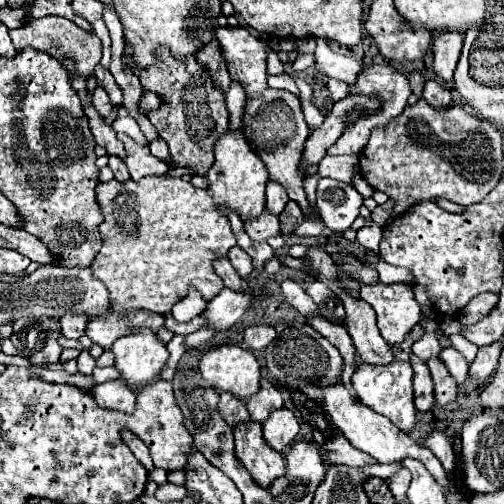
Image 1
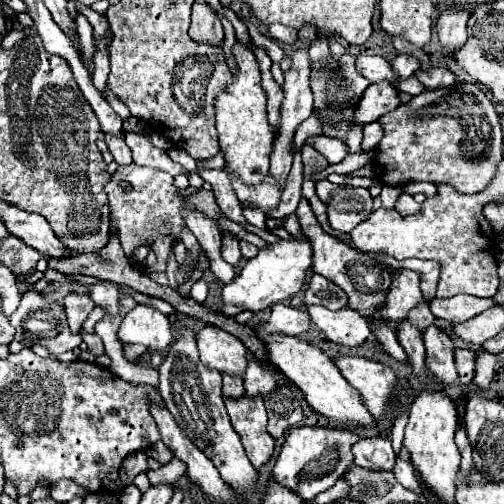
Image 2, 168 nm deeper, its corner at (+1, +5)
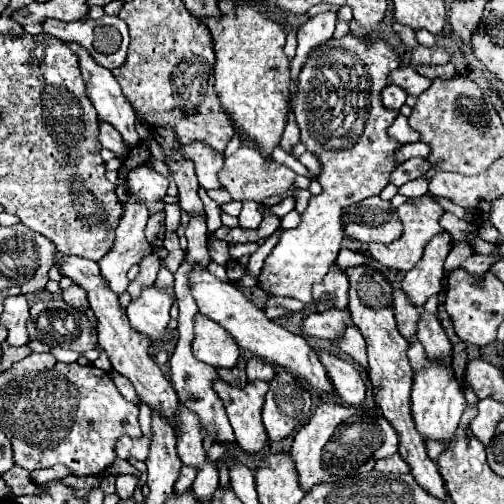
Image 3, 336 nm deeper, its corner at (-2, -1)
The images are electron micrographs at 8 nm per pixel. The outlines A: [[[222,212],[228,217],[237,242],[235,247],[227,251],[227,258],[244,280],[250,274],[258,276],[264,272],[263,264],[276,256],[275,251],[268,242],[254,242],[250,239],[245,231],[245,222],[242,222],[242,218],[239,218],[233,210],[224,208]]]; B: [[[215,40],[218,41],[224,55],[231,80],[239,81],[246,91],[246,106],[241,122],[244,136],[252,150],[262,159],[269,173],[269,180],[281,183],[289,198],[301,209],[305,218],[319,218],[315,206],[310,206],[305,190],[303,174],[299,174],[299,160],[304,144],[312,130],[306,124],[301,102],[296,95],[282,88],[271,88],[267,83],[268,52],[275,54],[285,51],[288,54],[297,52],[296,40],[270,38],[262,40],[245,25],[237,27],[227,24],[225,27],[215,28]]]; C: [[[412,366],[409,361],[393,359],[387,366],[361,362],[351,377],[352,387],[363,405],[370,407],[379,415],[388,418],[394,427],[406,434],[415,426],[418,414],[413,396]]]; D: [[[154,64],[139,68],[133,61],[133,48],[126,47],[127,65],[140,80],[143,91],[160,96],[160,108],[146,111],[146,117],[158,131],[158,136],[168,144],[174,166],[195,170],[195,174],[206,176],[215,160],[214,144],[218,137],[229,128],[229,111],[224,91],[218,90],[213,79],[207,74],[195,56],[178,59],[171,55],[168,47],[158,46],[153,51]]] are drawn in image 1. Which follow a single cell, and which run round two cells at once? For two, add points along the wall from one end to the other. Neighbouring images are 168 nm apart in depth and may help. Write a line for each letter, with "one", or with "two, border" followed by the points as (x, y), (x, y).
A: two, border (237, 245), (250, 257), (254, 273)
B: one
C: one
D: one

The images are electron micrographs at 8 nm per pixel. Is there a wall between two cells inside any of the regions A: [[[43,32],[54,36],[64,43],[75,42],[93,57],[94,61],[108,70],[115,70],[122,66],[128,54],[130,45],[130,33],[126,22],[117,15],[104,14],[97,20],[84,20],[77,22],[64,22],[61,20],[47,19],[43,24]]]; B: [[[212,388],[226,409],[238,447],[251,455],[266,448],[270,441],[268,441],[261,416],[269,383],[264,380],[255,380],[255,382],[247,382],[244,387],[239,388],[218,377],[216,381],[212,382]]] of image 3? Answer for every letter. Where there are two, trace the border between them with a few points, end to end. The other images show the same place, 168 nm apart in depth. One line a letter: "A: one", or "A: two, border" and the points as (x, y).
A: one
B: one

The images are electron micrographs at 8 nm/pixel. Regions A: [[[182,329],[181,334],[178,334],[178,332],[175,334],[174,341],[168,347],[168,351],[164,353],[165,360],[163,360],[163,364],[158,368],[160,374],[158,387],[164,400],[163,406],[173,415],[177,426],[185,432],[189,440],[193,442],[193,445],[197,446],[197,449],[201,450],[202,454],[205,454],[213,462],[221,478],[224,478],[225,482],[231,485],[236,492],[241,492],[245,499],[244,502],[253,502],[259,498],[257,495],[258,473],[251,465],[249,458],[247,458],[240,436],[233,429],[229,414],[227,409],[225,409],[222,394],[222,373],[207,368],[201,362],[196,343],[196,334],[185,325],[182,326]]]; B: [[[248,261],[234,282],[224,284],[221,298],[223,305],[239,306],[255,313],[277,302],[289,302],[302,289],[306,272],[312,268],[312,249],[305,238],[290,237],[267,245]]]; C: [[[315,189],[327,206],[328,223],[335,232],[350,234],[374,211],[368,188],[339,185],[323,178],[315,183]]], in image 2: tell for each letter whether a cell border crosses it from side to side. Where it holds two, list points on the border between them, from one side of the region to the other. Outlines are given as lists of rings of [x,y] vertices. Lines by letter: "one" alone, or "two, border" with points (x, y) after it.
A: one
B: one
C: one

